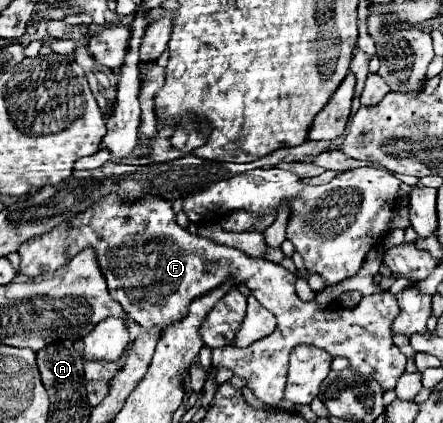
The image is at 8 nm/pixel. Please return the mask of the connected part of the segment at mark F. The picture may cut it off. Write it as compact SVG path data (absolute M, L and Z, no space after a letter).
M109 194L107 198L89 206L85 212L75 214L75 218L61 222L55 230L23 242L17 250L19 256L21 256L19 274L35 278L35 276L41 276L43 272L55 272L59 266L69 262L79 250L83 250L87 246L95 248L95 252L97 252L99 266L105 274L111 296L123 306L123 310L127 310L129 318L135 320L143 328L151 328L151 326L167 328L169 324L181 320L183 316L187 315L189 302L193 298L207 294L228 279L231 279L236 287L245 284L253 292L253 296L277 318L277 328L269 336L265 336L265 338L261 338L261 340L257 340L257 342L253 342L245 348L237 348L237 346L213 348L211 350L211 366L213 368L227 368L235 376L243 378L247 382L247 386L253 390L255 398L261 400L263 404L277 406L281 402L289 354L299 344L311 344L315 348L325 350L331 356L347 358L349 368L353 372L363 374L363 376L371 376L373 380L379 382L379 386L383 390L395 390L397 380L405 372L407 358L401 354L401 350L393 344L393 338L391 338L393 336L391 324L399 314L397 298L391 292L363 296L361 302L355 308L335 308L335 306L321 308L315 300L305 302L295 292L295 274L285 270L281 264L269 262L265 258L253 260L253 258L247 258L247 254L243 254L235 248L221 246L221 244L217 244L209 238L191 234L187 228L181 228L177 224L171 202L167 202L165 198L143 196L139 200L119 200L115 194Z

